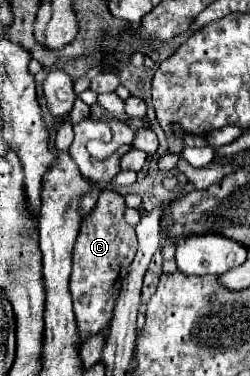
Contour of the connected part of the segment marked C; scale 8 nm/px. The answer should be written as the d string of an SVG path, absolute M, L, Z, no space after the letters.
M109 190L101 192L101 198L97 200L97 210L93 210L89 218L85 218L77 234L69 290L73 296L73 310L81 342L107 326L109 314L113 312L113 302L117 300L117 290L121 290L127 266L133 262L133 254L137 252L135 228L125 222L123 210L125 210L123 196Z

